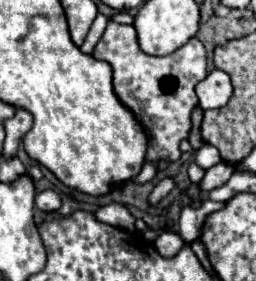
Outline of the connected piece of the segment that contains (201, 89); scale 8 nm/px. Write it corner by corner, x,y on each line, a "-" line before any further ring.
214,68
204,80
200,80
200,84
196,84
196,94
198,94
198,106
202,110
222,108
232,96
230,76
224,70

